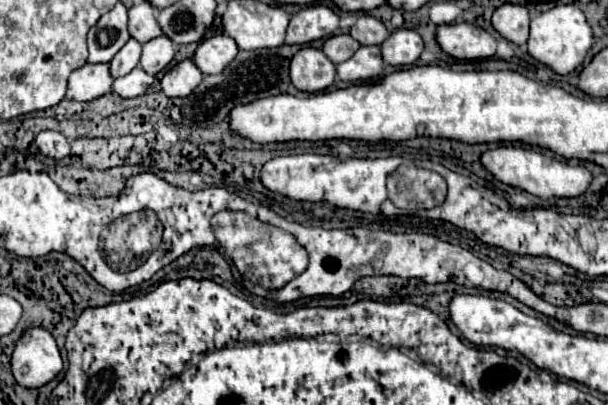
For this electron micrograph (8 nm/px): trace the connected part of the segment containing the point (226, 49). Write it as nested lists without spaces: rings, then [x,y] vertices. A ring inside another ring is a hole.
[[[216,34],[212,38],[206,38],[198,44],[194,52],[194,64],[202,74],[218,74],[236,58],[238,46],[236,42],[226,34]]]

